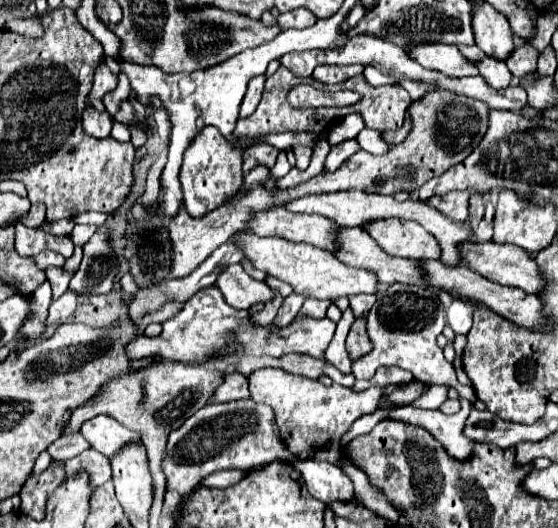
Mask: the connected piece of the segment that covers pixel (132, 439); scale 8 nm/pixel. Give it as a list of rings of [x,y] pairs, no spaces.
[[[97,415],[89,421],[85,421],[79,429],[79,433],[85,437],[85,441],[91,445],[91,449],[103,453],[105,457],[113,457],[123,445],[127,443],[139,443],[139,435],[135,431],[125,429],[121,423],[107,415]]]

